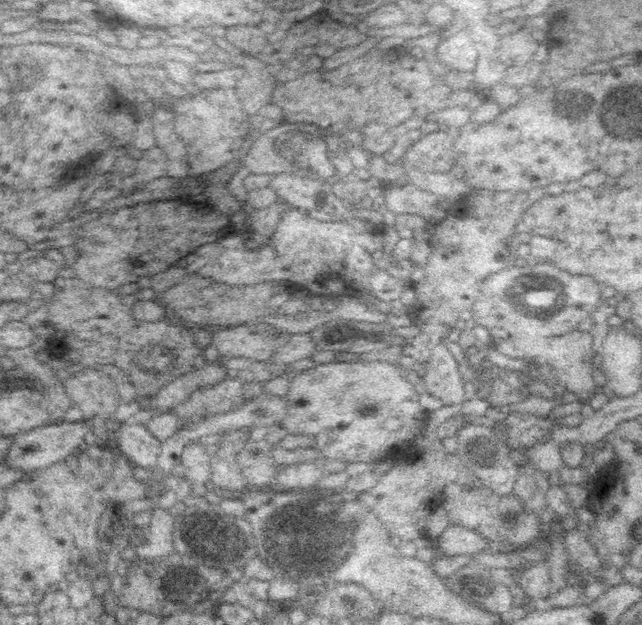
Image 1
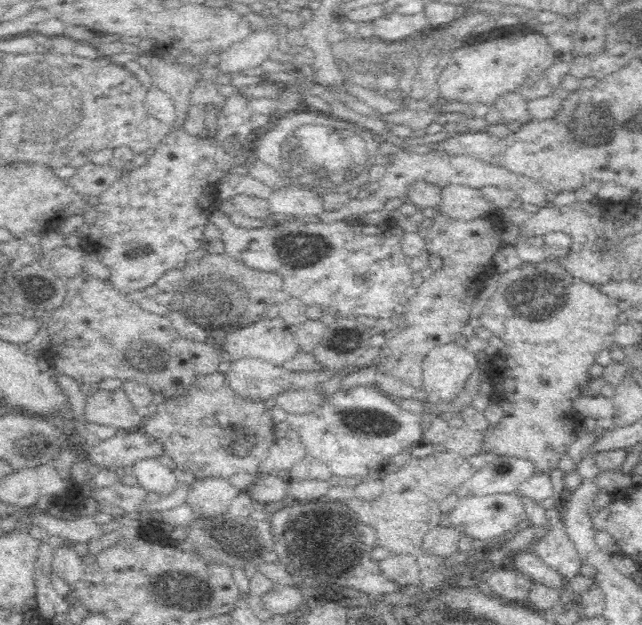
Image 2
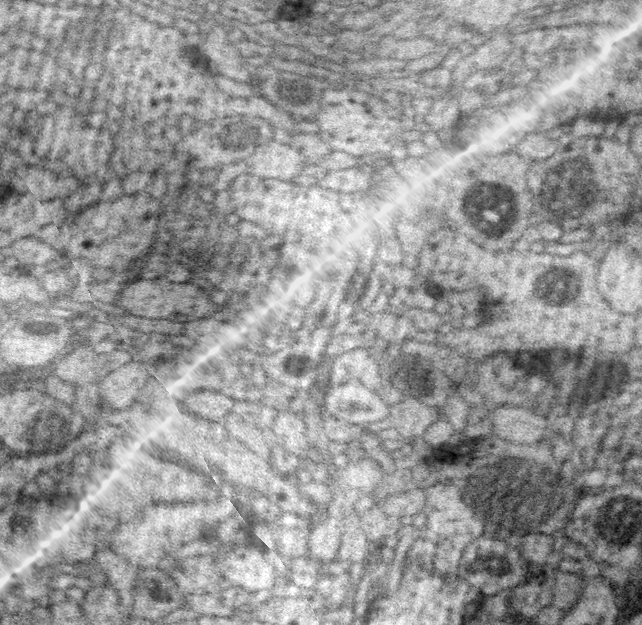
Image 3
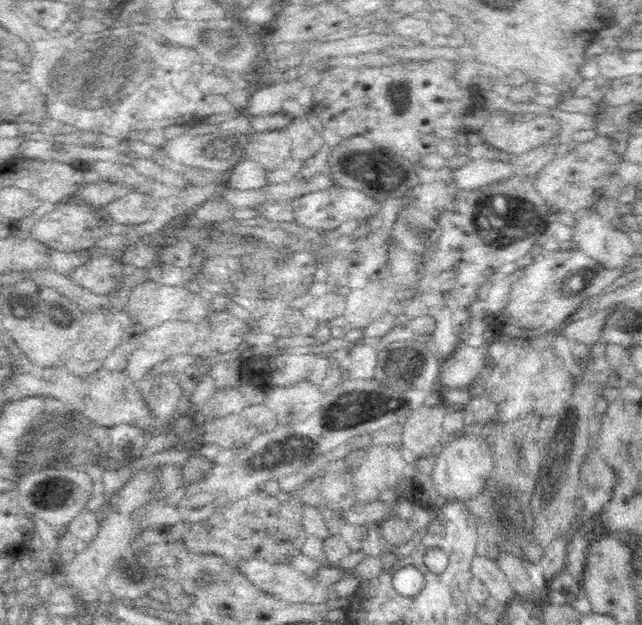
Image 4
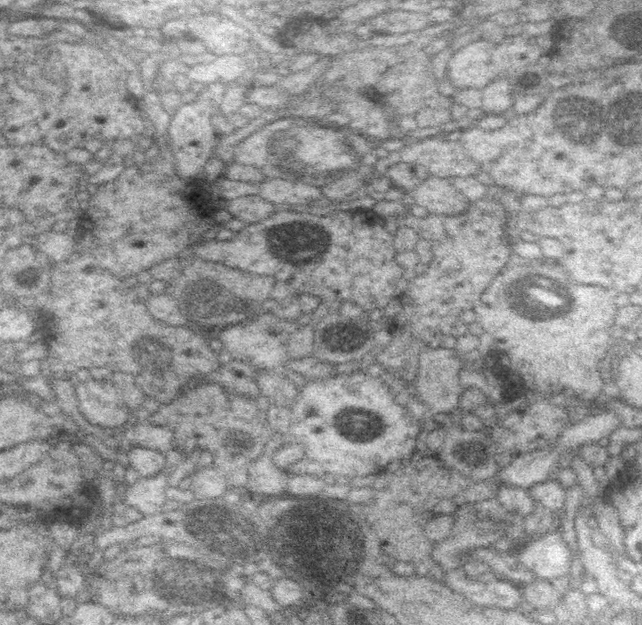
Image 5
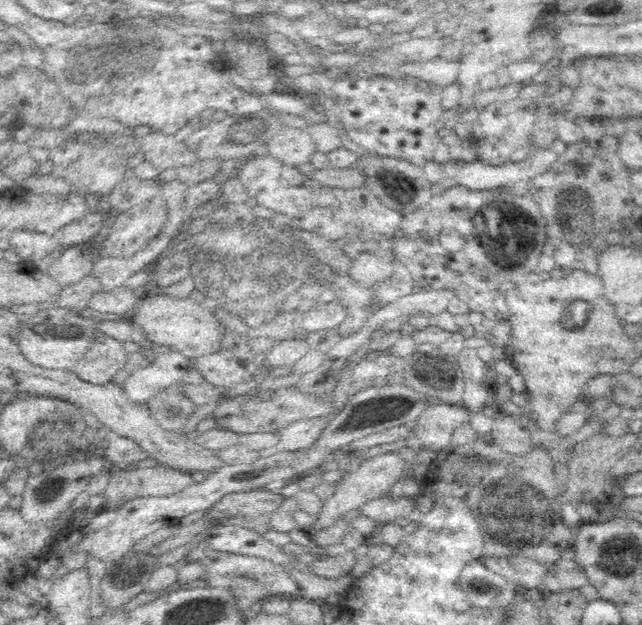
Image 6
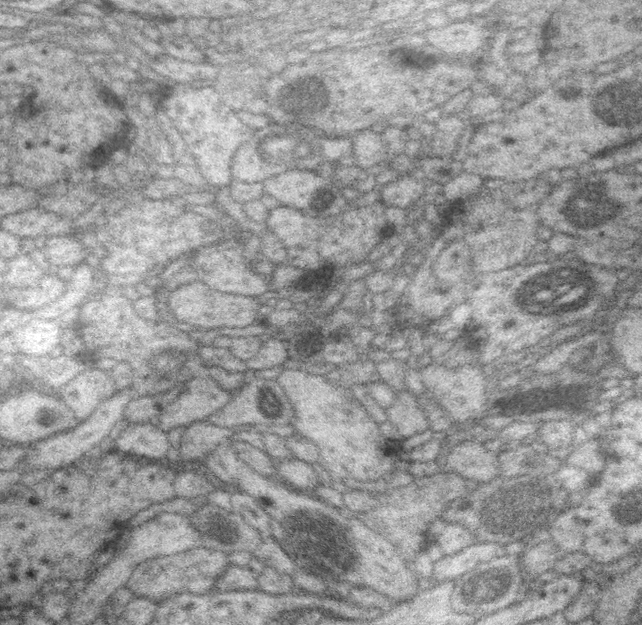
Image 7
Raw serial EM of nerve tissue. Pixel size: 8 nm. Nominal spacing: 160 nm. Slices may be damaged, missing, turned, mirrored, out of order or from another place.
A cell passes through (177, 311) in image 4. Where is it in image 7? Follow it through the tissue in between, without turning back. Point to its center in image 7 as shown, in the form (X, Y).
(194, 305)

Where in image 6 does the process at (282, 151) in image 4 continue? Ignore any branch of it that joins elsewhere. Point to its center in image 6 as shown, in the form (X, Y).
(293, 147)

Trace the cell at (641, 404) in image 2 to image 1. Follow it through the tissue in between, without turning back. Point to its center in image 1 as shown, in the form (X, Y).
(622, 351)

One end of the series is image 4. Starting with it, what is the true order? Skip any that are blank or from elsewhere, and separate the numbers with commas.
4, 6, 3, 7, 1, 5, 2

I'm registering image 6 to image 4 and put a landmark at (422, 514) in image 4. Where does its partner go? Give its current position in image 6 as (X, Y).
(420, 512)

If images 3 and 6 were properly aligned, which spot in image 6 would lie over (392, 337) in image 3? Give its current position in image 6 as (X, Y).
(421, 342)

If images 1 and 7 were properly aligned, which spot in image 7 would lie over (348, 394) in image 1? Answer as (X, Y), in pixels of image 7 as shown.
(321, 408)

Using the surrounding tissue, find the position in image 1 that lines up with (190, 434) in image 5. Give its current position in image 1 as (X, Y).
(182, 432)

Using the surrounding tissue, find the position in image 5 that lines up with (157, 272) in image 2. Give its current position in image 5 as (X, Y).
(151, 265)

